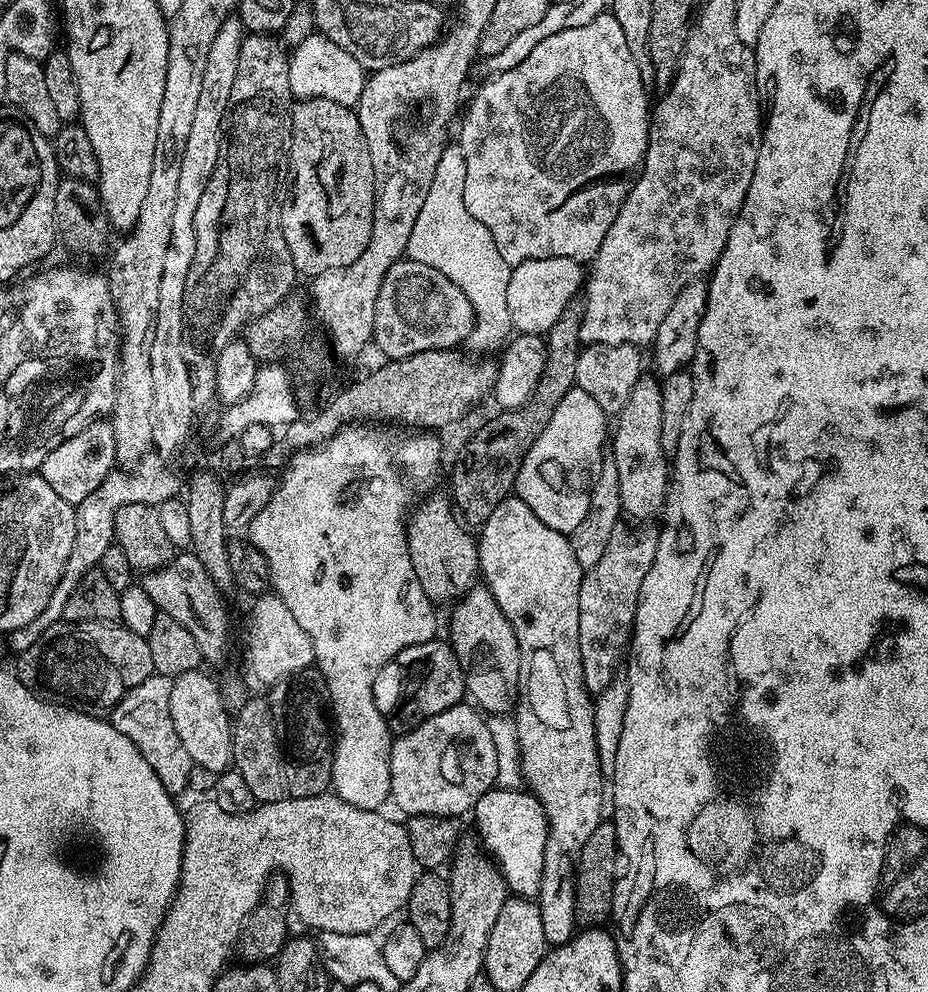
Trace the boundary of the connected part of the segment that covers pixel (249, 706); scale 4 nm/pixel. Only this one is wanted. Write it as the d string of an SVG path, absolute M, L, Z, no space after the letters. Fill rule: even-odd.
M249 695L239 705L232 725L232 764L238 774L246 781L250 794L254 794L257 804L273 804L285 799L284 761L282 744L278 739L272 714L268 711L268 701L263 695ZM277 740L277 741L276 741Z

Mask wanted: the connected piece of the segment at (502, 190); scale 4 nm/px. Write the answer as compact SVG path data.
M605 14L594 18L594 22L590 22L586 26L574 26L574 30L562 30L558 34L550 34L550 38L538 42L538 46L534 46L534 50L530 50L530 54L526 54L526 58L522 58L522 62L518 62L518 66L514 66L505 72L489 75L487 78L489 80L473 94L472 101L469 104L467 101L466 107L462 112L464 121L460 124L458 143L462 150L462 158L466 158L466 182L464 183L466 210L470 210L470 214L474 214L474 218L478 218L478 222L482 222L482 226L486 226L486 230L490 230L490 234L494 238L494 246L498 246L498 254L502 254L502 258L506 258L509 266L515 266L534 258L574 258L581 262L591 262L602 246L602 238L606 238L606 230L610 230L614 218L618 218L618 210L624 205L624 198L628 195L629 185L627 183L624 184L624 179L628 175L631 177L643 165L644 152L648 148L648 130L650 127L650 104L648 108L649 89L642 82L642 78L638 74L638 62L634 62L634 54L630 54L630 46L626 46L626 38L622 35L622 26L618 26L618 18L614 18L610 14Z

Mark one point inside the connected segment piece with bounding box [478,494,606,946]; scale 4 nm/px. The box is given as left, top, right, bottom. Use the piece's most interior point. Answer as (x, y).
(531, 570)

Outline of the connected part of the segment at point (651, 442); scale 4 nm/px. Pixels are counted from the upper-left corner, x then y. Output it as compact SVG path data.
M641 375L630 390L626 406L615 417L616 429L610 432L610 455L618 466L618 494L625 517L644 520L661 511L670 487L670 460L662 450L662 394L660 384Z

